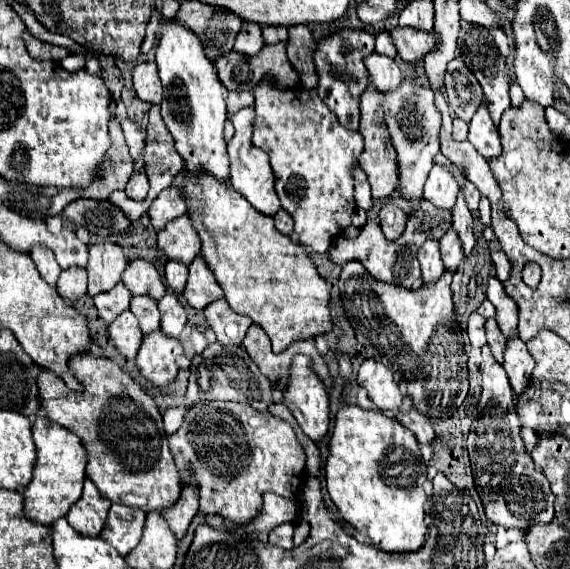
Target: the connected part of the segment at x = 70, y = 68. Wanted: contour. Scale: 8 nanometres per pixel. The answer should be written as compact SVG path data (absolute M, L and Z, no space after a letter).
M70 53L66 59L60 61L60 65L62 65L68 73L74 73L74 71L78 71L78 69L84 67L84 57L82 57L82 55L74 55L74 53Z

